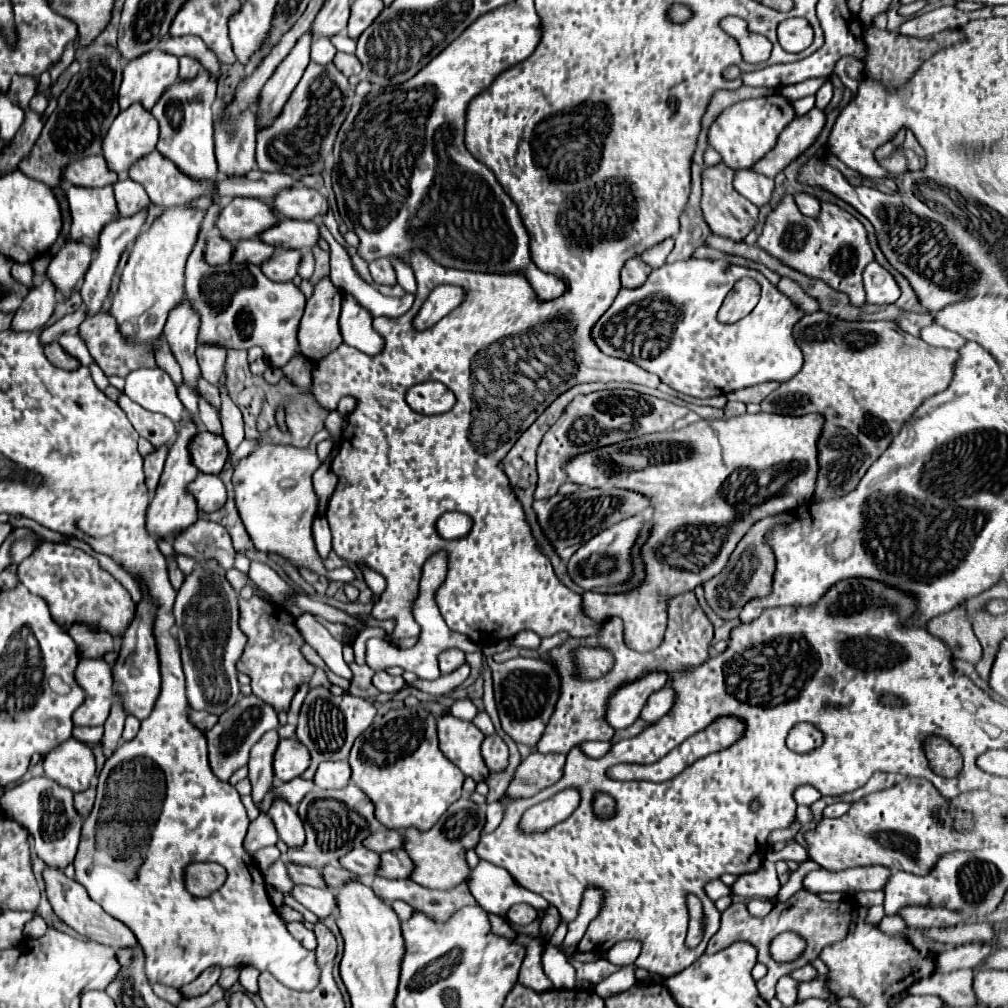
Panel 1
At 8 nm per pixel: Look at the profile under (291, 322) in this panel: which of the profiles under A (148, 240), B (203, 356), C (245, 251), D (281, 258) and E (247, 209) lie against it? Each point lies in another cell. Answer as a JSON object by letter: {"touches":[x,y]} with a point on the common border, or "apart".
{"A":{"touches":[190,253]},"B":{"touches":[213,345]},"C":{"touches":[245,263]},"D":{"touches":[270,278]},"E":{"touches":[217,216]}}

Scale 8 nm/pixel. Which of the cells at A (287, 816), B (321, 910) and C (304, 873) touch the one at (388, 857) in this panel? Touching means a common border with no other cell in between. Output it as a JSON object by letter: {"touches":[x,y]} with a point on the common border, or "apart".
{"A":"apart","B":"apart","C":"apart"}

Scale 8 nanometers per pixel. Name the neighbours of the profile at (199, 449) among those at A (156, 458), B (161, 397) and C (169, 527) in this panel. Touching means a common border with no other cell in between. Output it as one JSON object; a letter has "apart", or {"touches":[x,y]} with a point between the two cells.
{"A":"apart","B":"apart","C":{"touches":[189,452]}}

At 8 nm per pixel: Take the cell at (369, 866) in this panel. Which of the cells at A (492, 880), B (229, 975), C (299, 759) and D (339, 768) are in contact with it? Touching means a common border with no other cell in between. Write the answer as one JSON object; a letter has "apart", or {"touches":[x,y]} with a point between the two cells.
{"A":"apart","B":"apart","C":"apart","D":"apart"}

